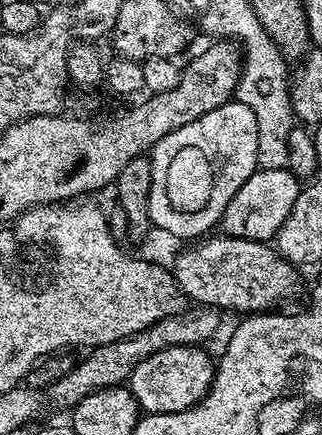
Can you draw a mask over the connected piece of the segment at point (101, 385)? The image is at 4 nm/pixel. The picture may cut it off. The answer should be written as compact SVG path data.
M212 308L197 309L197 314L181 312L171 314L168 318L158 320L150 324L150 328L142 328L142 332L134 332L134 336L114 340L110 344L93 346L87 351L84 359L77 361L62 380L50 384L46 391L48 402L52 406L65 406L71 408L77 406L86 396L90 396L99 390L105 390L111 386L123 386L132 377L132 369L146 356L154 356L154 352L162 352L162 348L171 346L200 346L207 338L212 338L216 334L216 329L220 326L221 315Z

